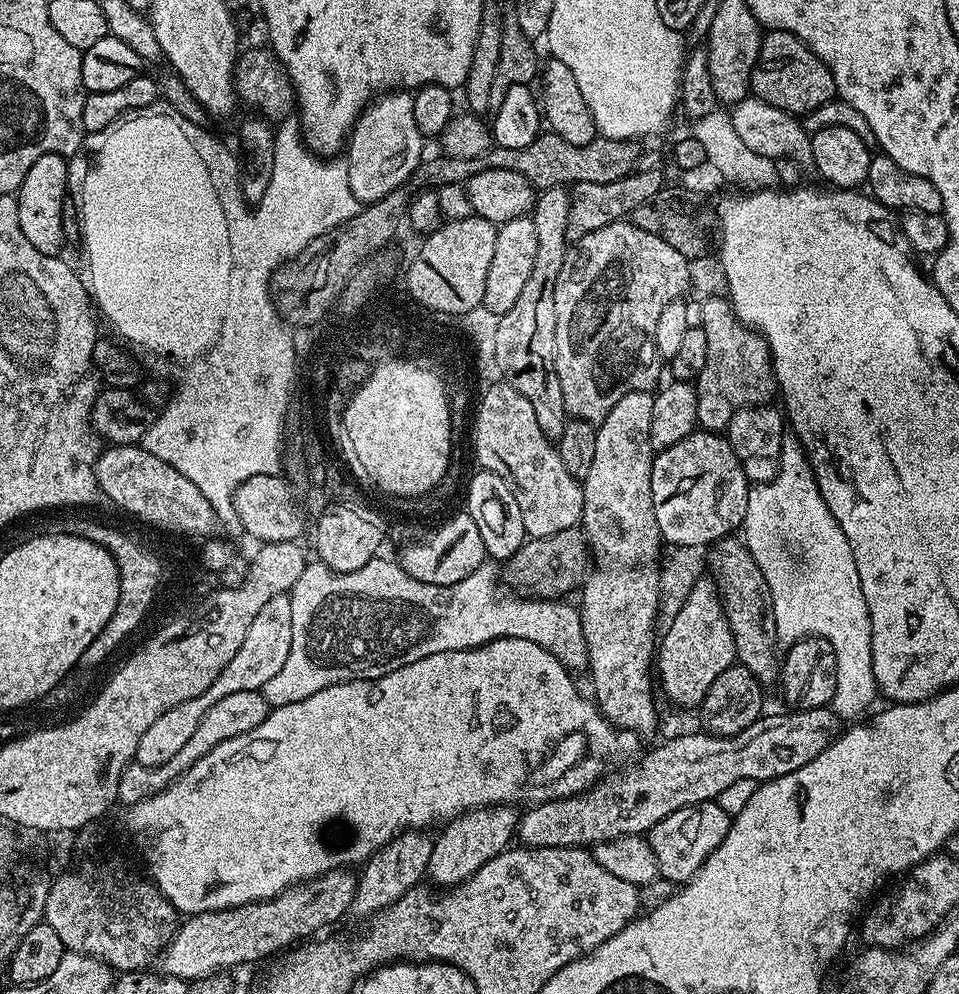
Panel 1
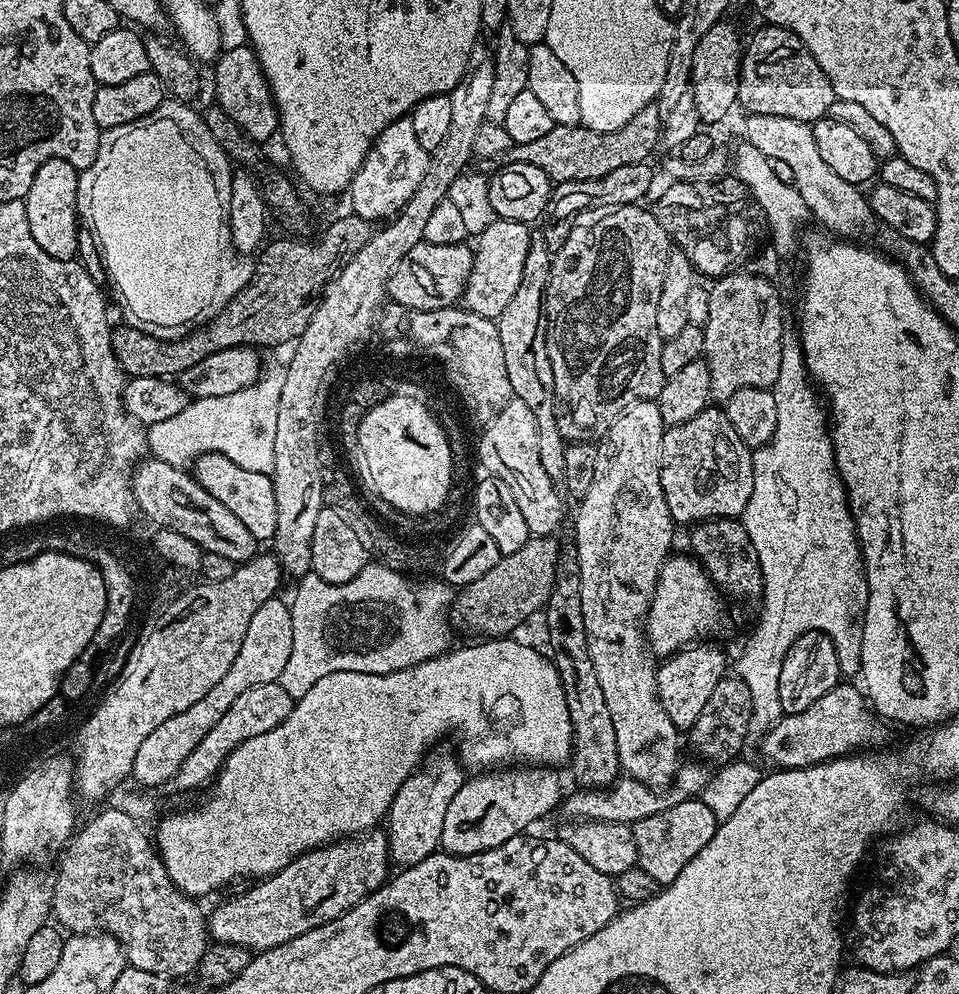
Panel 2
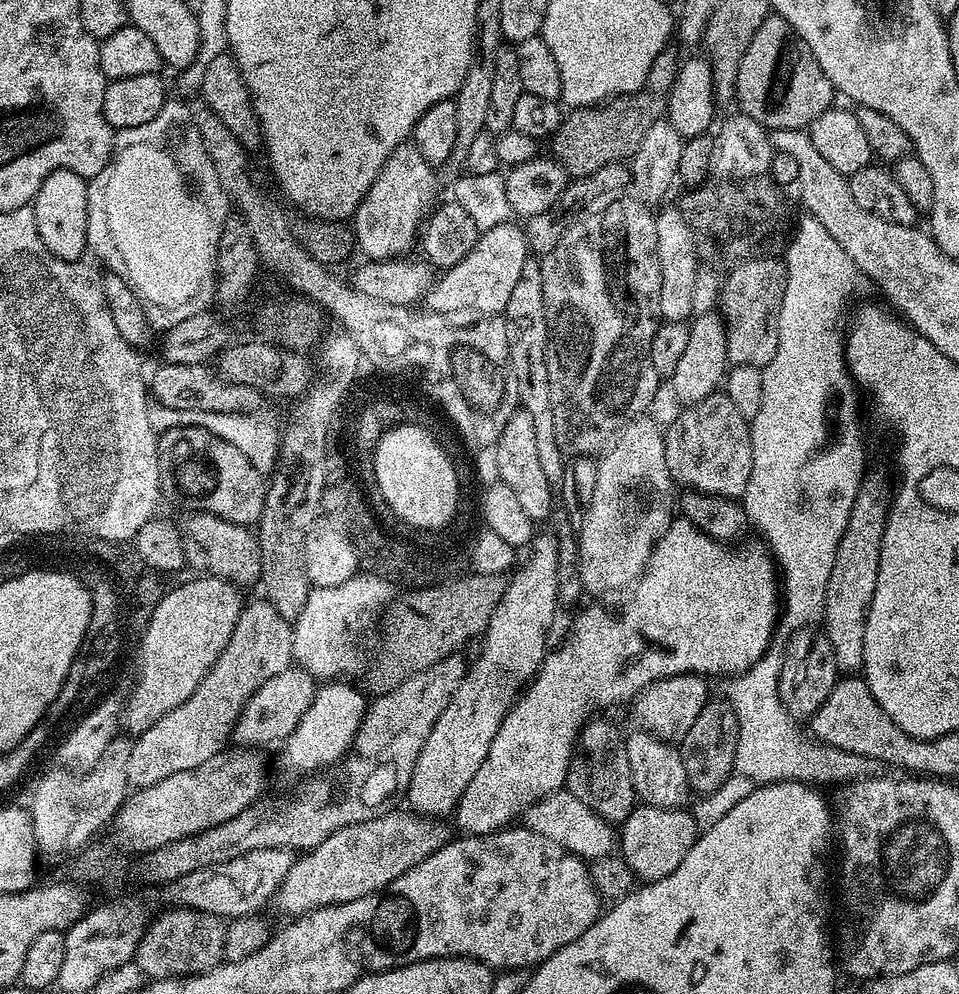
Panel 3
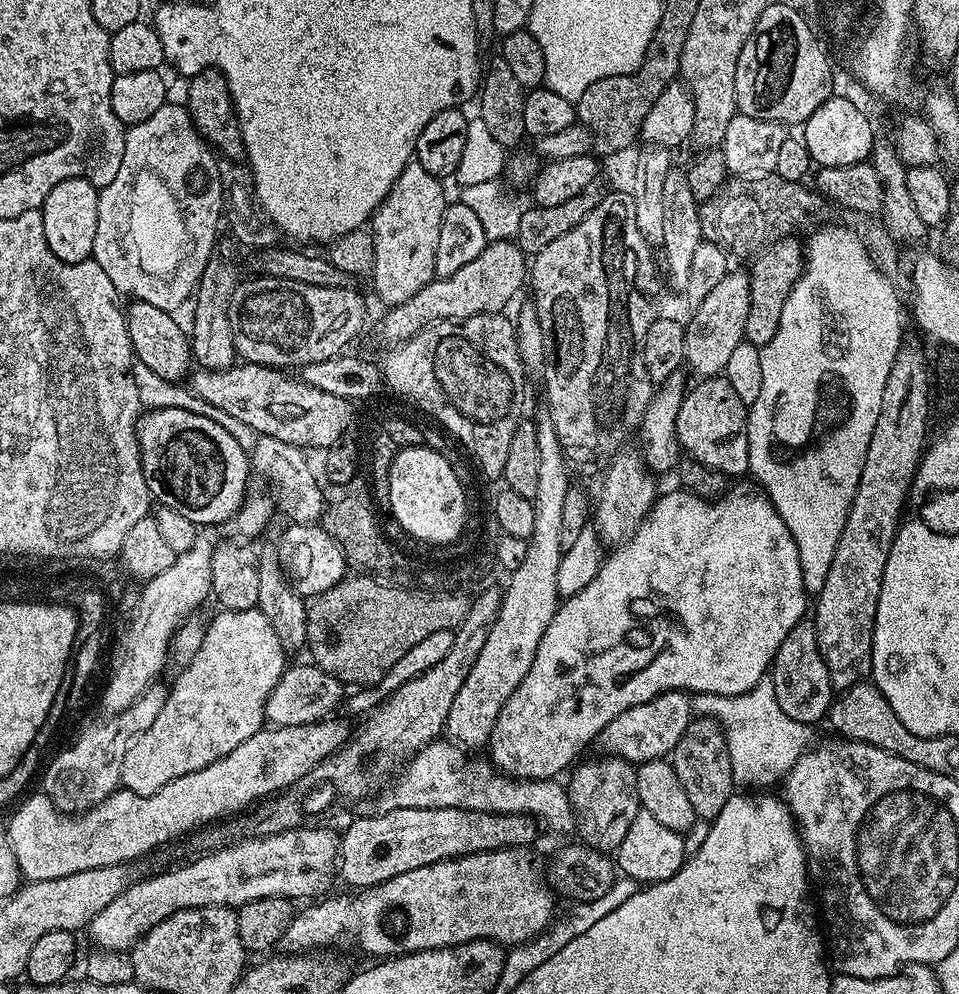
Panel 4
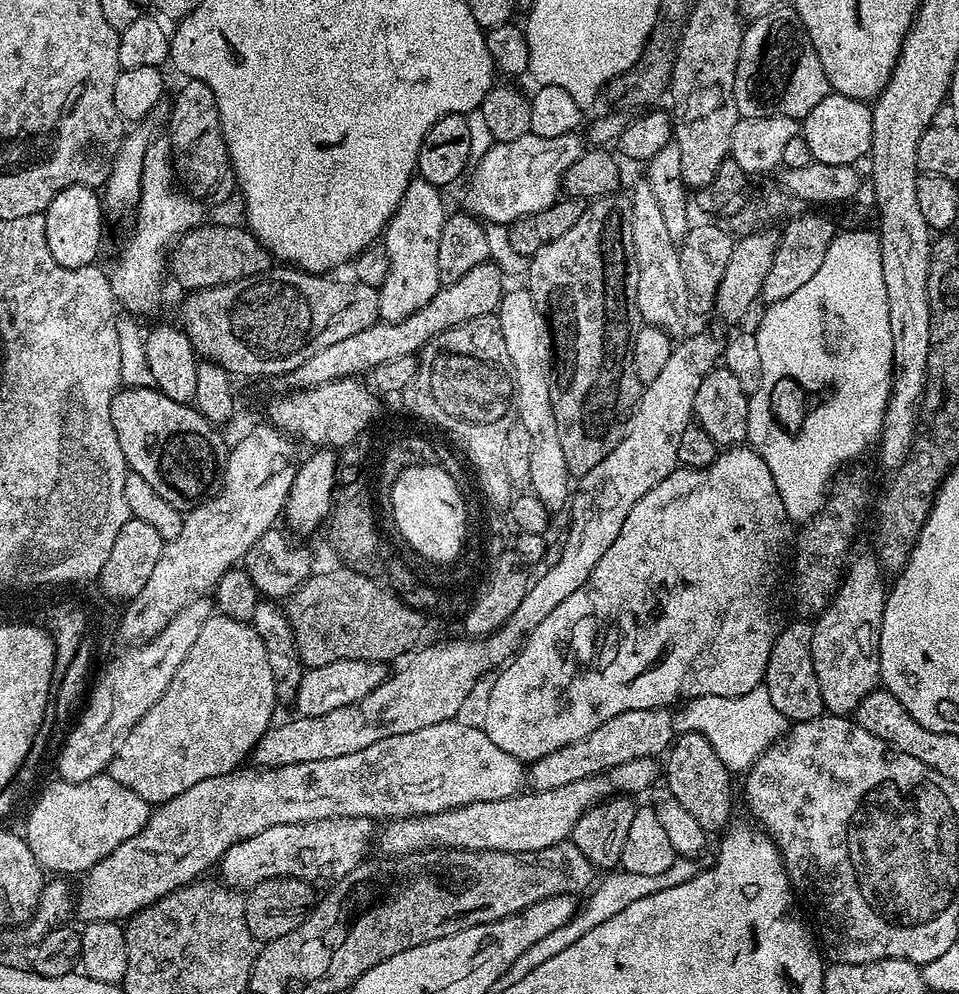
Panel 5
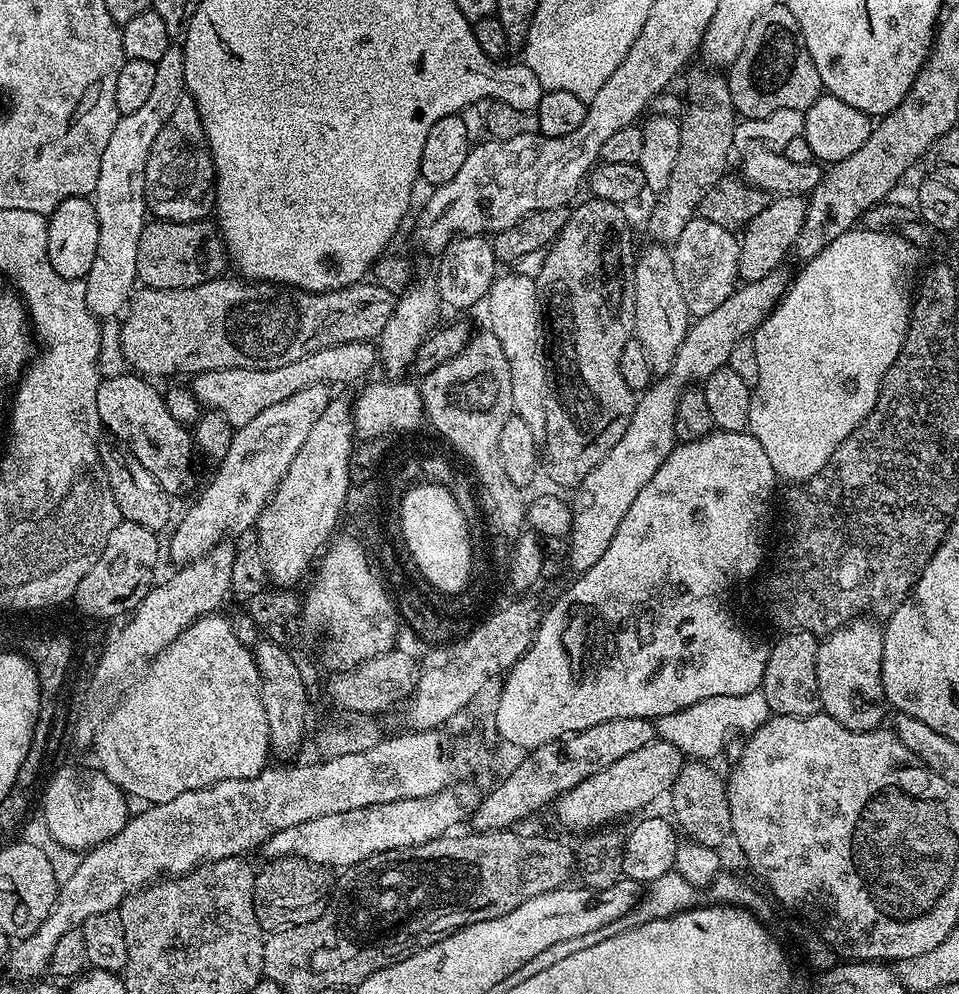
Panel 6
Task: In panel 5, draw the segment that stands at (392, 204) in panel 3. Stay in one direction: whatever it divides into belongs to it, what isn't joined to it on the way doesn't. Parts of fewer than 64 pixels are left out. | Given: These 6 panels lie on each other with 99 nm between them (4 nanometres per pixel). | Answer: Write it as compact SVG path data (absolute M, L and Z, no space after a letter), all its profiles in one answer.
M419 178L408 183L408 192L402 198L398 210L384 227L382 243L389 255L389 273L378 291L380 320L393 324L402 318L410 318L414 310L426 306L442 287L438 272L438 242L442 235L446 210L440 197L441 189Z

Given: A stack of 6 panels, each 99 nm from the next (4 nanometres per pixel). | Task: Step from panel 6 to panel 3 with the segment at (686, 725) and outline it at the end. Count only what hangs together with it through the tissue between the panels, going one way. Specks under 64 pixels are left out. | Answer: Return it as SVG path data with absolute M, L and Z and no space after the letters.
M774 642L754 662L750 670L740 676L733 676L722 692L723 699L734 706L738 714L738 750L736 751L735 771L753 780L756 786L781 784L799 780L801 784L842 786L853 780L868 780L882 772L880 761L859 756L846 750L831 748L821 744L782 706L778 694L778 678L782 674L783 643Z

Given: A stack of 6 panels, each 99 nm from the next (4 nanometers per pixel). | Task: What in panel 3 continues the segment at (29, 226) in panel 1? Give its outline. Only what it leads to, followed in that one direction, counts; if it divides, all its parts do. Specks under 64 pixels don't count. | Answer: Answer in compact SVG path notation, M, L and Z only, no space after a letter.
M59 168L42 182L31 203L38 222L38 234L42 242L46 242L46 250L63 260L81 259L88 248L88 186L89 181L74 174L74 170Z

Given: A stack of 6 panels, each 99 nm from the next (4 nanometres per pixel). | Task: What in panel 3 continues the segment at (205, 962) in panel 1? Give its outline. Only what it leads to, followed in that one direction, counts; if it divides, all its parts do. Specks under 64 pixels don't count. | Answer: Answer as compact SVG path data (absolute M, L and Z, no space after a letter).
M408 810L392 811L385 811L366 822L342 826L342 830L334 830L326 842L297 855L274 897L277 910L288 916L284 918L305 916L316 908L366 898L448 843L450 833L443 819L413 814Z

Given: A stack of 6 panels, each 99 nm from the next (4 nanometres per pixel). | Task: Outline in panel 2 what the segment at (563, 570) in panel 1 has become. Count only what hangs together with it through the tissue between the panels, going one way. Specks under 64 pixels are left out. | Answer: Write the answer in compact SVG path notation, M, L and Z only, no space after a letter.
M555 535L533 536L526 542L526 546L521 546L514 550L514 554L501 556L499 562L490 566L482 578L474 582L463 585L454 596L454 616L460 619L460 624L464 628L469 628L476 638L504 638L519 626L523 620L528 620L536 611L538 613L545 607L550 598L551 590L555 585L555 571L562 555L560 544L556 541Z

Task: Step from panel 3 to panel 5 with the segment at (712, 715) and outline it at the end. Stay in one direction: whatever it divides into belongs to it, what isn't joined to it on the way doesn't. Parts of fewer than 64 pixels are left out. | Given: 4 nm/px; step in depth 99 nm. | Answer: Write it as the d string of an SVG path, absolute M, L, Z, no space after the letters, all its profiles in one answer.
M683 732L675 737L674 743L667 753L667 760L667 795L678 798L679 804L697 820L698 826L702 826L704 832L716 834L727 829L733 819L732 780L734 780L734 776L726 766L722 766L722 758L718 758L718 754L714 754L714 746L710 746L710 742L706 742L706 738L702 738L702 734Z

